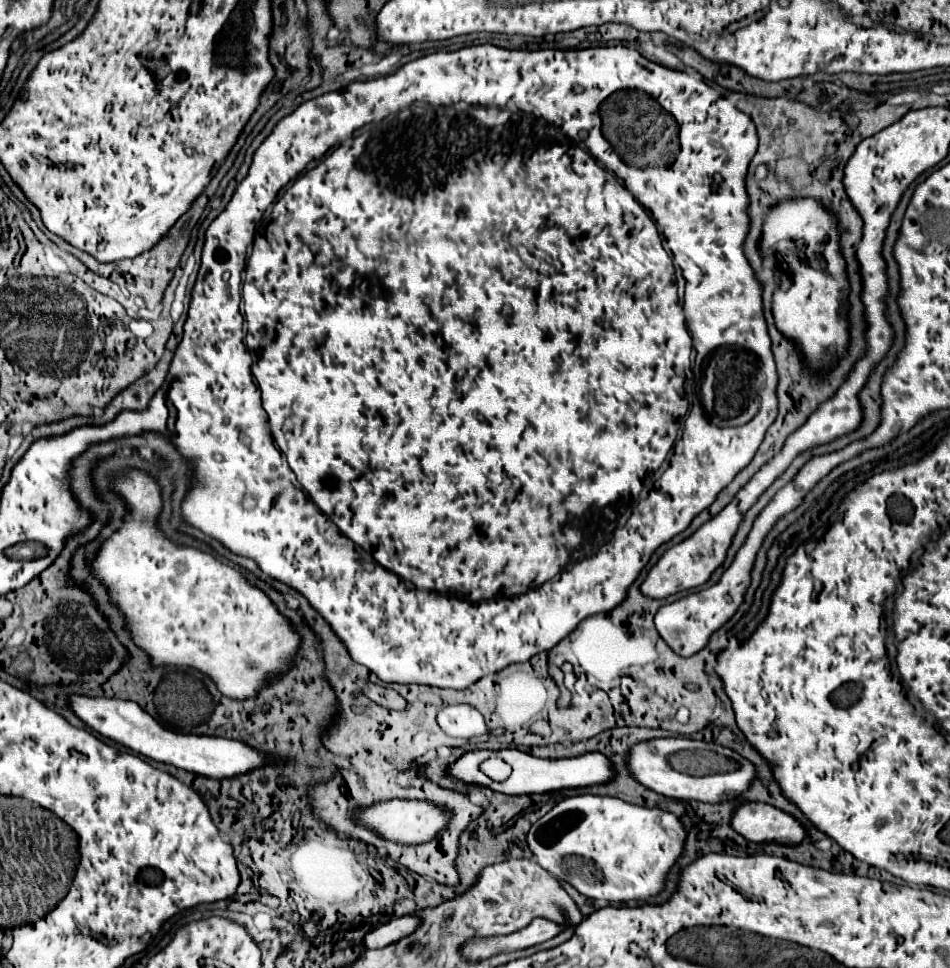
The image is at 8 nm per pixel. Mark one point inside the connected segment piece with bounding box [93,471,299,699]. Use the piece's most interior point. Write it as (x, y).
(183, 607)

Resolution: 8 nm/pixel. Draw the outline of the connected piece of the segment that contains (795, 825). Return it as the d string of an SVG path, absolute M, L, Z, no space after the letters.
M743 803L735 811L731 825L753 843L799 845L807 839L805 827L795 817L765 803Z

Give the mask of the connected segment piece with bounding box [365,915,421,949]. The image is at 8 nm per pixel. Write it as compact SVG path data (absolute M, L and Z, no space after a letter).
M405 915L399 919L389 921L387 925L381 925L377 929L373 929L367 937L365 937L365 947L367 949L375 949L375 947L385 947L391 945L393 941L413 933L413 929L417 929L417 925L421 925L419 917L415 915Z

